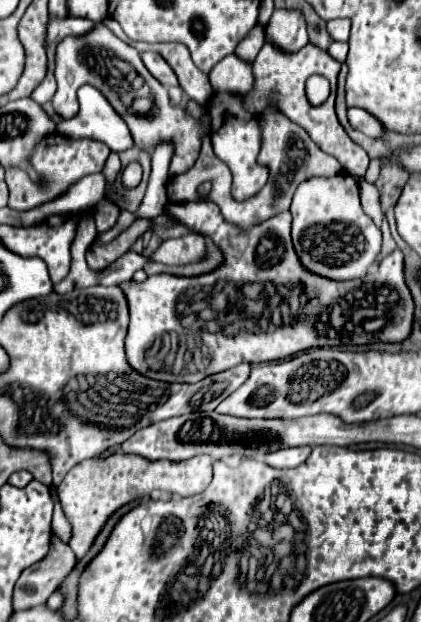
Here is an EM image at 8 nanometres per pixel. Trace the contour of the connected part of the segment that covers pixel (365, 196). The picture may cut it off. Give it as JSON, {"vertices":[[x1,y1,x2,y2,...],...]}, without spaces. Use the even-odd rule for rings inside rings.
{"vertices":[[359,181,359,195,361,195,361,203,363,209,367,211,367,215,371,215,371,219,381,227,383,219,385,219,385,211,381,209,381,193,375,185,367,183,367,181]]}

